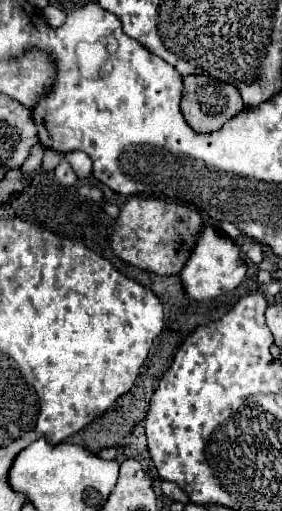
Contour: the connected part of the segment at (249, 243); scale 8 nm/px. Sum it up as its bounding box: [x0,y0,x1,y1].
[242,240,262,264]

